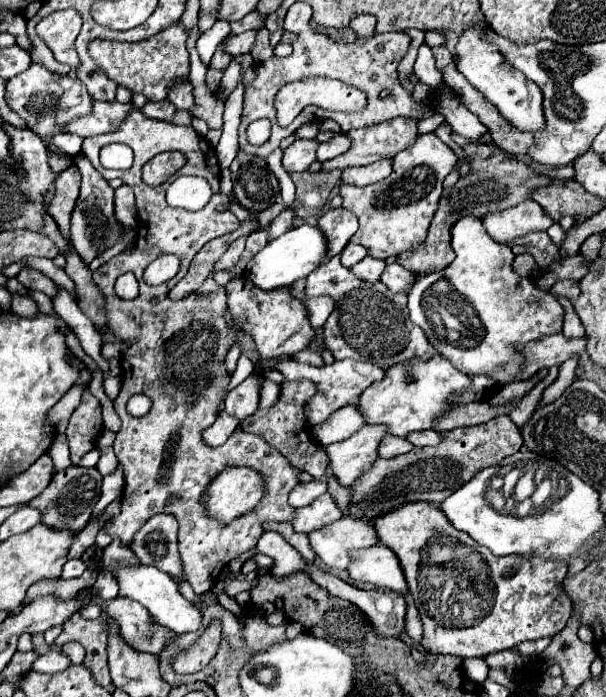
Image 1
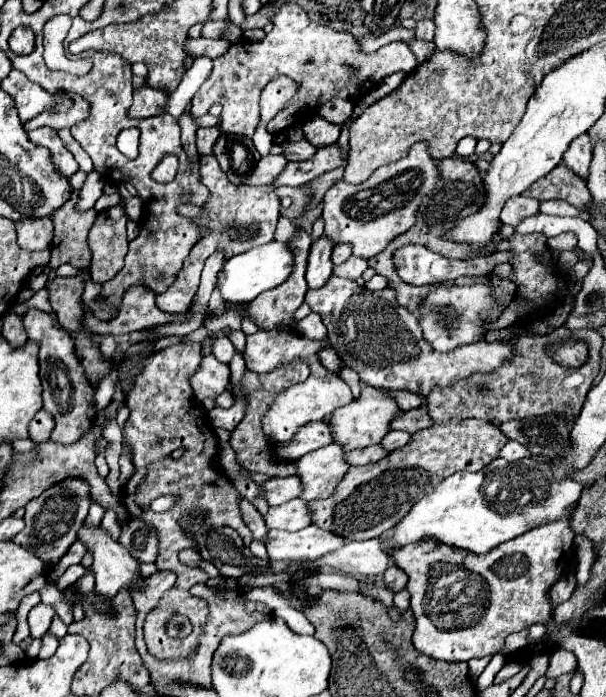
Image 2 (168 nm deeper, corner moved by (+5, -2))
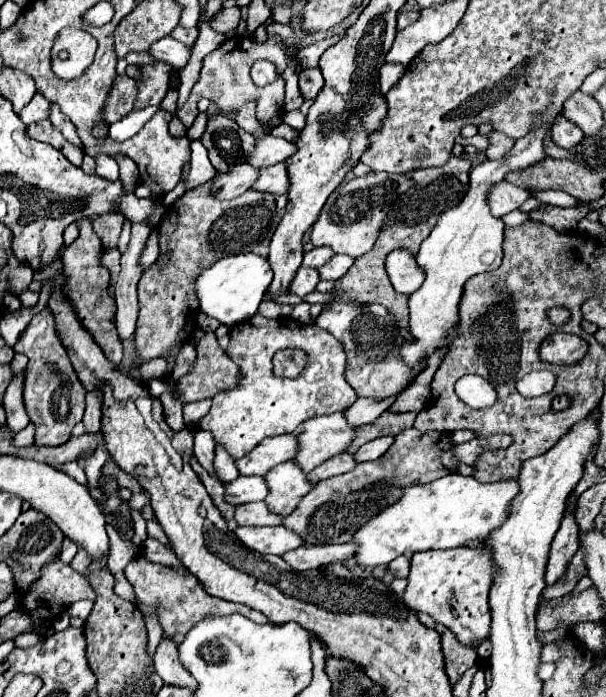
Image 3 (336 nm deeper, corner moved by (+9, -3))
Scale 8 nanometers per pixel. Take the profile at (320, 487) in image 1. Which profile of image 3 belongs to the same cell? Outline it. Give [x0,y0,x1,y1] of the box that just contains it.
[223,476,267,506]

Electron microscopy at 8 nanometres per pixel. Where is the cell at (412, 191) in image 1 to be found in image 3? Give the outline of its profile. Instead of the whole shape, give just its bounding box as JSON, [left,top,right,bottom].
[311,172,411,258]

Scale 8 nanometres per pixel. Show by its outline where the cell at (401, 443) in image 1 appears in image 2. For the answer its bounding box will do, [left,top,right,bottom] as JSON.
[345,445,389,465]

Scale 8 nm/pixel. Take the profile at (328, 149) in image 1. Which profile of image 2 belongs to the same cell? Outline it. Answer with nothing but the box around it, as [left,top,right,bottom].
[285,139,317,161]

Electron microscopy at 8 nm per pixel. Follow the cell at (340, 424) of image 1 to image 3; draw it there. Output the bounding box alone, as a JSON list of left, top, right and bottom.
[235,434,297,476]

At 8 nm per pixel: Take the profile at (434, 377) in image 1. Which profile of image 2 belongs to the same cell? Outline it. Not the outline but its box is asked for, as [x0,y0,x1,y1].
[329,385,401,451]

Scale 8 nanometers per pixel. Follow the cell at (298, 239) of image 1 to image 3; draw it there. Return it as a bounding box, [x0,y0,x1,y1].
[195,252,273,326]

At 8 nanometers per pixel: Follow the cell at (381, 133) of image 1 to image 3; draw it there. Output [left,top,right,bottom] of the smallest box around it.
[253,164,289,194]

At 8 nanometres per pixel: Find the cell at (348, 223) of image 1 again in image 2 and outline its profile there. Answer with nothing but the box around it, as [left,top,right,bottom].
[307,235,335,289]

